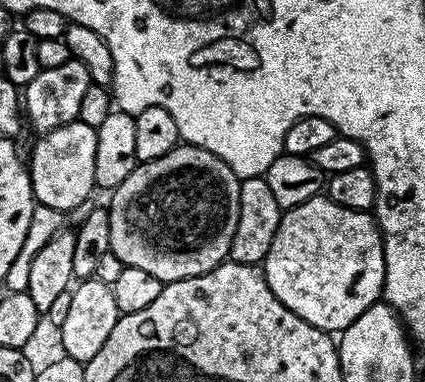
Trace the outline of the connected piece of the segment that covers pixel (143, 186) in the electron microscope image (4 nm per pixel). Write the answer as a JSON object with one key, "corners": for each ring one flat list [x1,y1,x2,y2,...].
{"corners":[[188,143,169,150,169,154,161,158,153,158,153,162,136,164,133,174,110,193,107,213,111,252,117,254,126,267,146,270,164,285,213,270,231,254,233,230,237,230,240,183,239,176,233,174,217,154,209,154,209,150]]}

